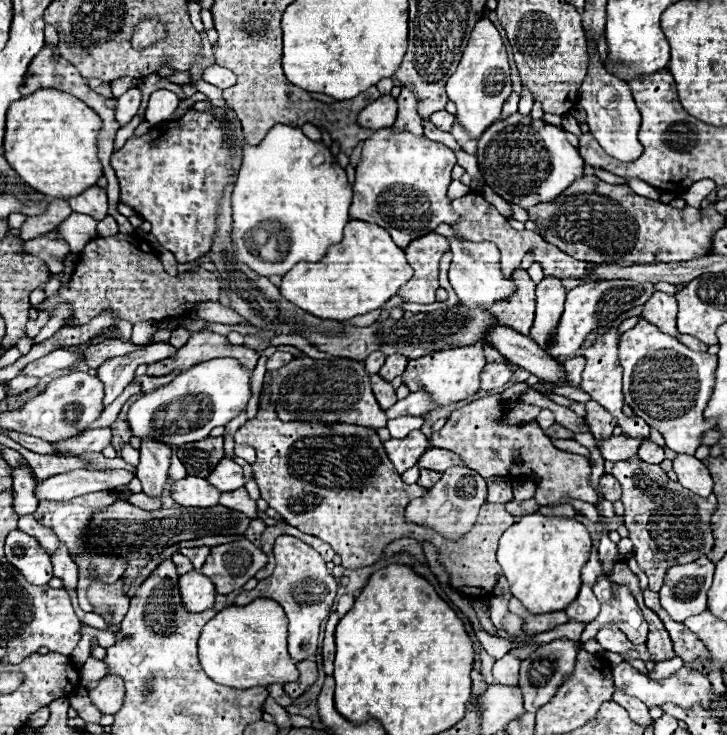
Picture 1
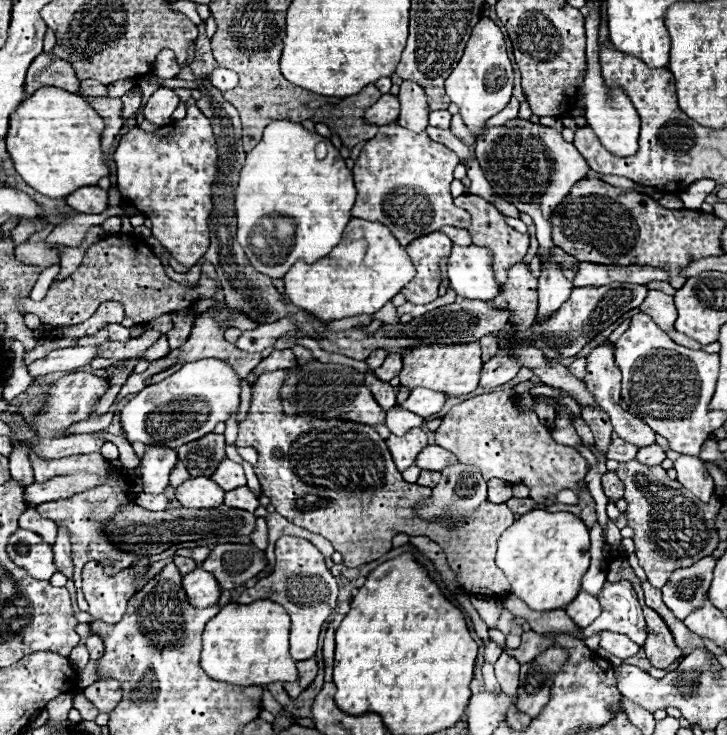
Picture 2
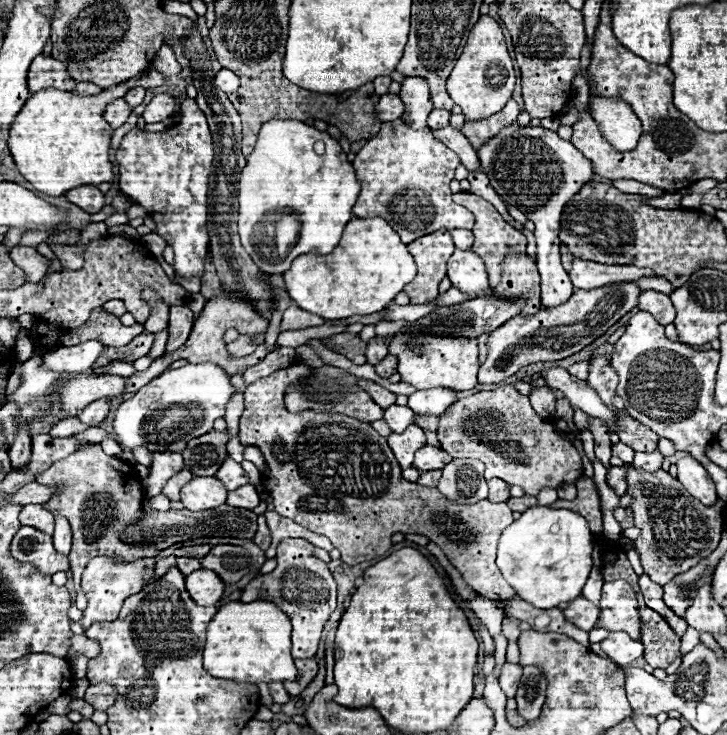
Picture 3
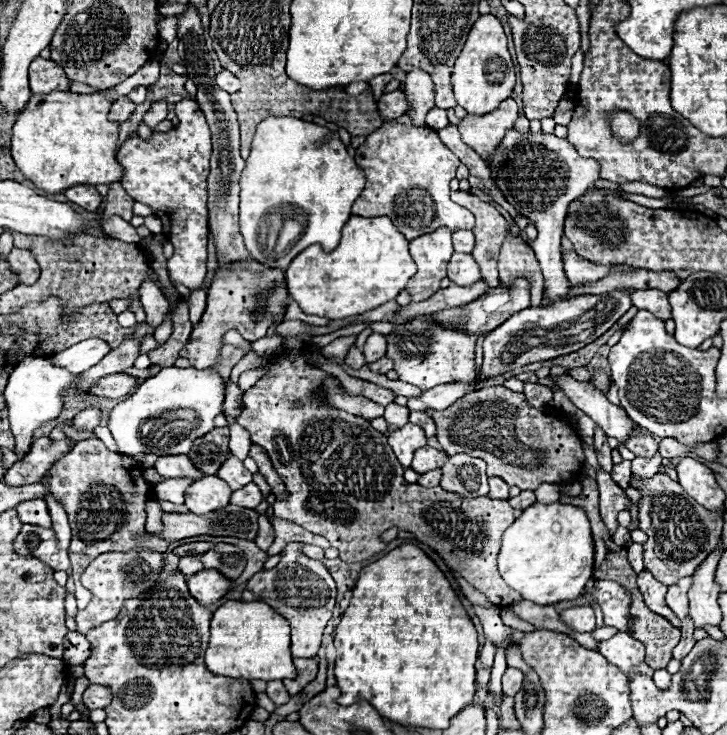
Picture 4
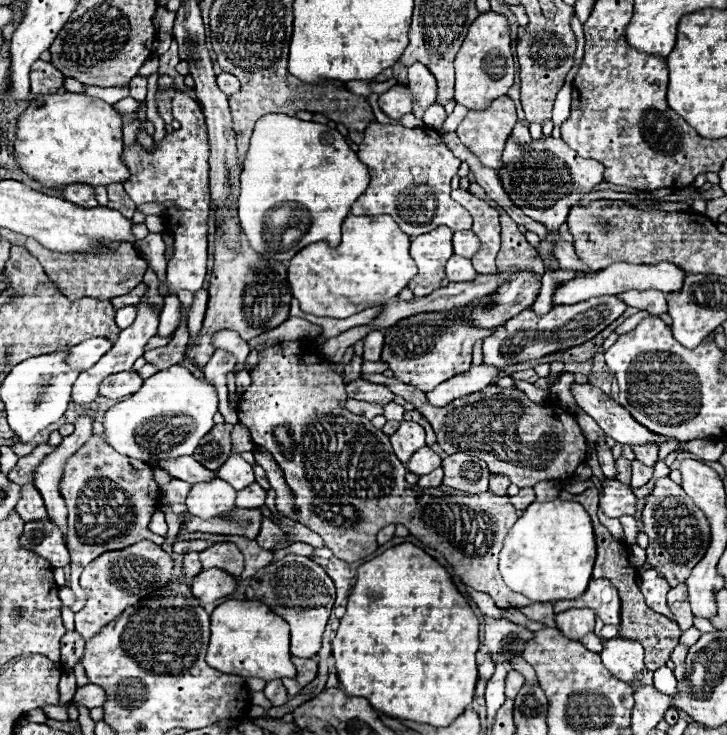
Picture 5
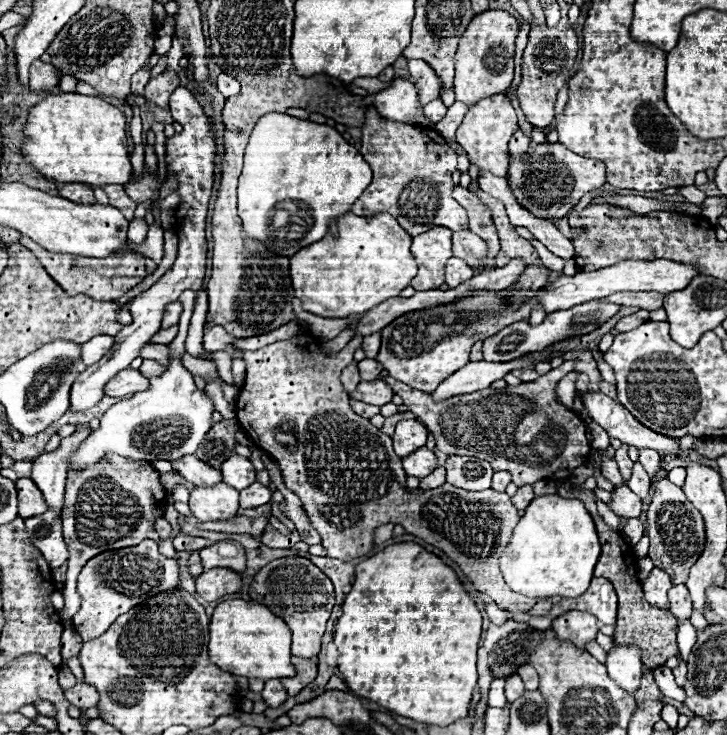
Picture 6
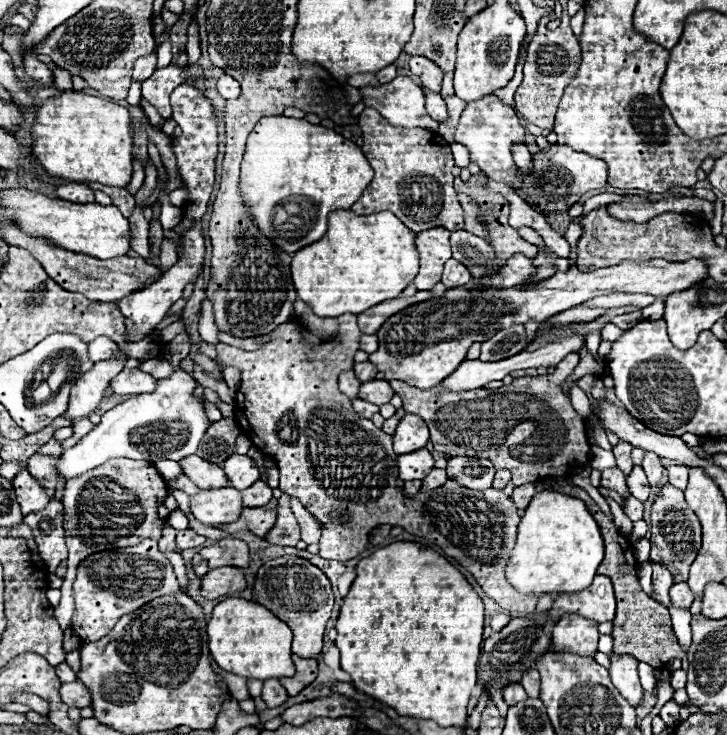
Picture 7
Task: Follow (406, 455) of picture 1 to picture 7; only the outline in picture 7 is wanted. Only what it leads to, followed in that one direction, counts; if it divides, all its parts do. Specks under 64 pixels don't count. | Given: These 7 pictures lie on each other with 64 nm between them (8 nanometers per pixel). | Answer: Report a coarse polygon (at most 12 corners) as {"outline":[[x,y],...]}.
{"outline":[[406,414],[396,428],[396,454],[426,448],[426,422]]}

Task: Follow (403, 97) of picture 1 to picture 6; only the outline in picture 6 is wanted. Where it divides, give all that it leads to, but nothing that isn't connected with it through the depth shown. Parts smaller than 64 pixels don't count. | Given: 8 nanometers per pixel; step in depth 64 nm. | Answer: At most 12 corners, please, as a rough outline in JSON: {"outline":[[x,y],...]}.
{"outline":[[410,60],[422,104],[440,96],[440,78],[424,60]]}

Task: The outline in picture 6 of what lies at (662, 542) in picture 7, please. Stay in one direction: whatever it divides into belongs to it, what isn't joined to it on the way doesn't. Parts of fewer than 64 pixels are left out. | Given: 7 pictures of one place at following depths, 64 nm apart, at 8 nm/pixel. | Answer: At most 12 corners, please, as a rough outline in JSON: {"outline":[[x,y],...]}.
{"outline":[[668,478],[648,508],[648,558],[684,584],[704,522]]}

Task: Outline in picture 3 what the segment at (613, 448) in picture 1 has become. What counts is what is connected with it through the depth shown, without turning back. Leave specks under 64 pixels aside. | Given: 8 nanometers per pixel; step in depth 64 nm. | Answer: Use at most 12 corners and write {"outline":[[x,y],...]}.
{"outline":[[622,442],[612,446],[612,456],[632,462],[634,450]]}

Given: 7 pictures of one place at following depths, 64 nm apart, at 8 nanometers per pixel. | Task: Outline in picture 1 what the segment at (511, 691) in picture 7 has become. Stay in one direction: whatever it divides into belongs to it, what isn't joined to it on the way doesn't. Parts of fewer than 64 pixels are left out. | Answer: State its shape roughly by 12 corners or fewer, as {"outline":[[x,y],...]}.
{"outline":[[506,654],[494,664],[502,686],[518,684],[520,658]]}

